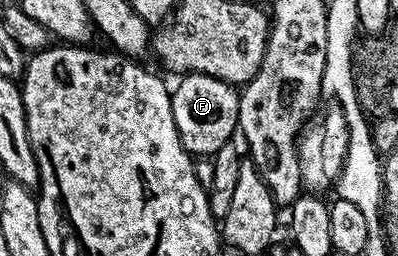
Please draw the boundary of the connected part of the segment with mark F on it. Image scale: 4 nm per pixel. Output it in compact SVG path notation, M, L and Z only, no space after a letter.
M187 73L177 82L170 93L170 104L180 141L192 157L213 157L238 131L239 88L204 73Z

